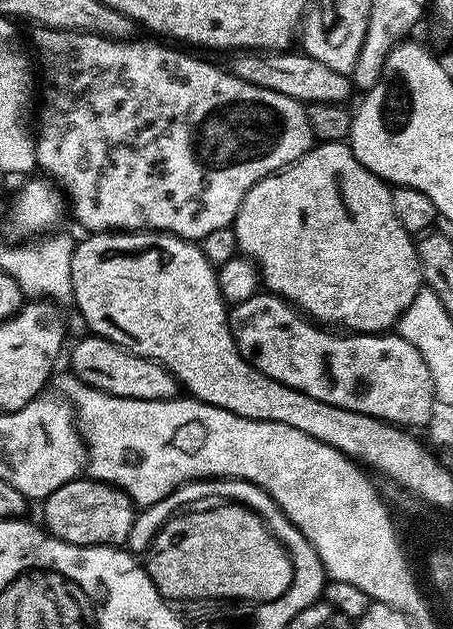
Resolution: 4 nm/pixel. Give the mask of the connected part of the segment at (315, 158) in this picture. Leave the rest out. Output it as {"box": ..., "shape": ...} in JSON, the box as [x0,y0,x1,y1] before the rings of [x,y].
{"box":[232,142,424,333],"shape":[[[318,142],[311,147],[310,151],[294,161],[289,168],[280,172],[274,172],[266,176],[248,194],[244,194],[244,202],[240,202],[240,210],[236,214],[232,225],[236,234],[236,242],[241,255],[247,260],[253,260],[258,267],[258,274],[265,291],[287,300],[294,305],[303,316],[317,322],[322,326],[333,326],[347,333],[355,332],[384,332],[389,333],[397,325],[398,320],[412,306],[412,298],[424,287],[422,283],[422,271],[418,265],[418,249],[416,240],[411,233],[400,226],[400,218],[396,218],[396,210],[392,210],[392,188],[386,181],[372,174],[366,167],[355,158],[353,150],[346,142]]]}

